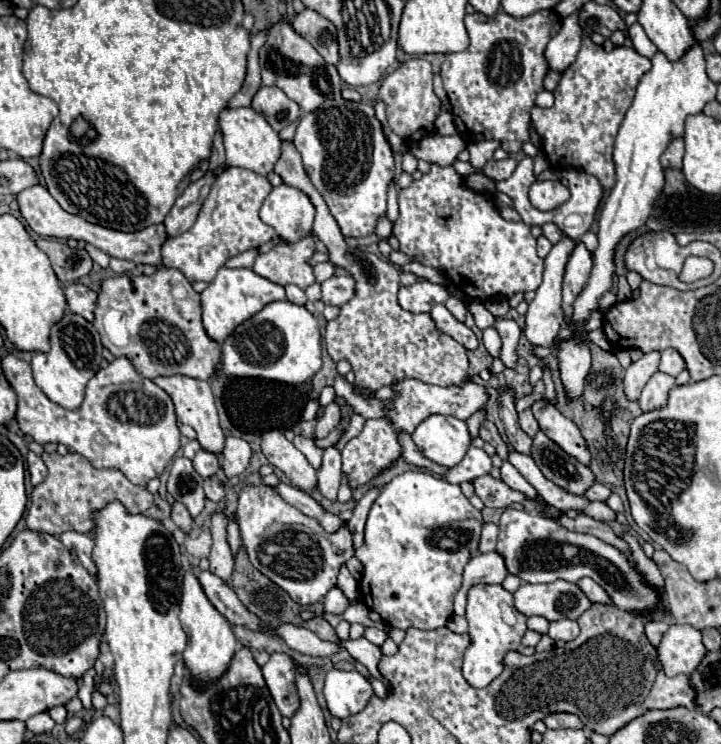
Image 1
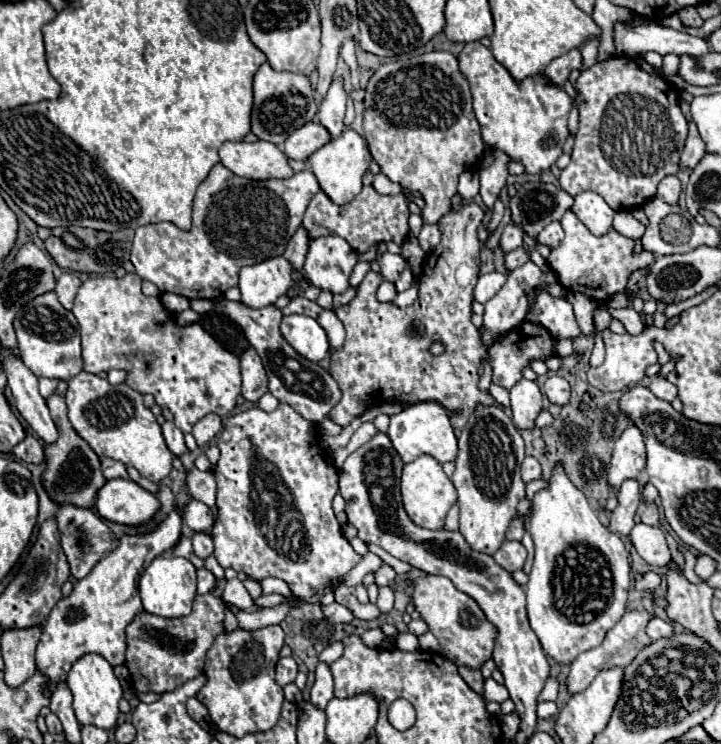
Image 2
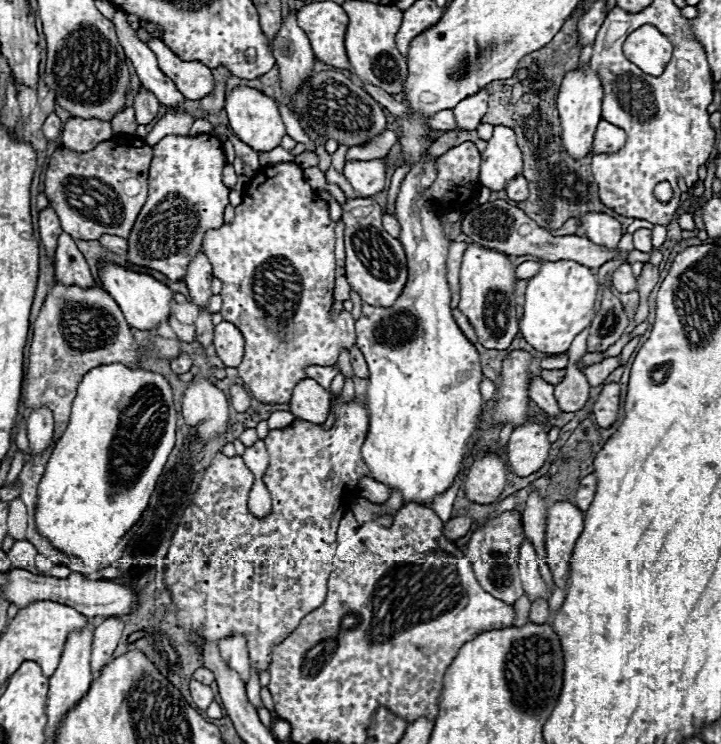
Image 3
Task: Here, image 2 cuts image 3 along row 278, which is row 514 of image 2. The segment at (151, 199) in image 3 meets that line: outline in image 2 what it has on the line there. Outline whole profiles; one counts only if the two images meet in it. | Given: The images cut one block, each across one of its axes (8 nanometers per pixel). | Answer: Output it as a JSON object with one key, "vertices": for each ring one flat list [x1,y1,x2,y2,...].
{"vertices":[[178,508,178,510,172,510,168,514,168,518,158,526,158,530,154,530,150,534,124,536,120,540,118,548,114,552,110,552,106,558,102,558,86,578,78,580,68,598,62,598,54,606,54,610,46,618,46,624,42,628,42,636,40,636,40,642,38,642,38,648,36,648,36,668,44,676,48,676,48,684,44,686,44,696,50,698,50,688,54,688,54,684,64,682,68,672,70,672,70,666,78,658,82,658,84,654,100,654,112,666,124,664,124,660,126,660,126,634,124,634,124,630,130,624,130,620,142,610,138,580,140,580,142,572,148,568,148,564,156,556,162,556,162,554,166,554,166,552,170,552,174,548,174,544,180,540,180,530,182,530,182,510]]}

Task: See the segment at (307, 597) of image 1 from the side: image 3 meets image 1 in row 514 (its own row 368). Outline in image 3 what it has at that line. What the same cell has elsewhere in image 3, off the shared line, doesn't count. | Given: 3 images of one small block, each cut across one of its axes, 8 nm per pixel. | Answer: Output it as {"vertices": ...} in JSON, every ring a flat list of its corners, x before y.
{"vertices":[[278,162,274,166,266,166,262,170,258,170,254,174,254,178,248,182,246,186,246,196,242,200,240,206,236,206,236,214,234,220,228,224,222,224,222,228,214,228,208,230,202,242,202,250,208,256,208,260,214,266,214,278,222,280,222,310,220,314,224,316,226,322,232,322,236,328,240,328,244,340,246,340,246,354,242,364,238,366,240,378,244,380,244,384,248,386,250,394,260,400,262,404,288,404,290,396,292,396,292,386,296,384,296,380,300,382,304,378,304,368,302,366,332,366,338,362,340,350,350,350,356,344,356,332,354,332,354,318,350,312,342,310,338,314,338,318,332,318,332,310,334,310,334,278,336,278,336,260,334,260,334,222,328,216,328,204,324,200,320,200,320,196,306,184,304,180,304,172,296,162]]}

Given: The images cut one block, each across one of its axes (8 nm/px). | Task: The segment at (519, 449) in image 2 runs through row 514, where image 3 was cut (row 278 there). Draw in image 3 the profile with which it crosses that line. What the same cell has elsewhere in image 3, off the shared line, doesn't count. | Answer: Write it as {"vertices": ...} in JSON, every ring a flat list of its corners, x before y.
{"vertices":[[470,244,462,258,460,268,460,312,466,314,476,330,476,336,484,348,506,350,518,334,516,302,514,302,514,266,506,254,486,250,478,244]]}

